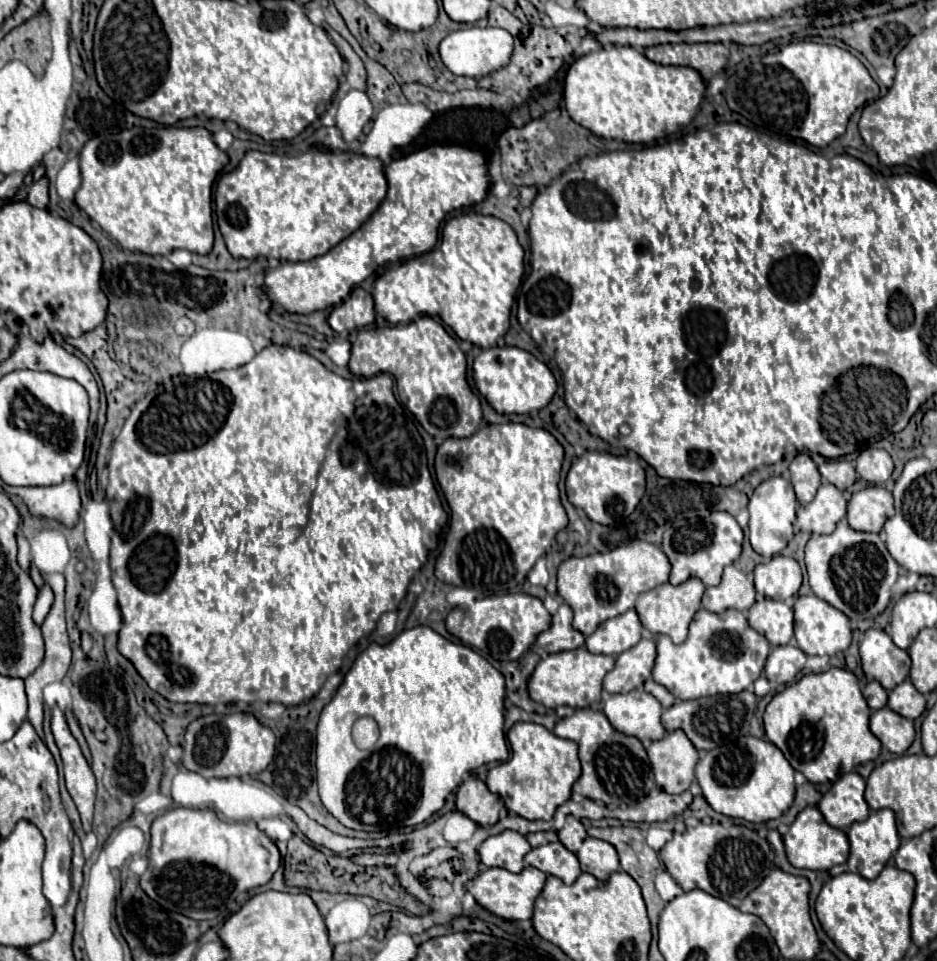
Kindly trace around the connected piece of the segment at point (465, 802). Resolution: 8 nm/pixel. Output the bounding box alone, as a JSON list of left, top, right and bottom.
[456,775,504,827]

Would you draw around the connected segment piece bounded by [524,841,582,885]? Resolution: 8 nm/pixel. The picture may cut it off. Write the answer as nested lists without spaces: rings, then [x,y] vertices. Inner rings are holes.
[[[560,841],[530,849],[530,853],[526,853],[524,861],[548,875],[560,877],[566,885],[574,883],[578,879],[578,875],[582,873],[578,857],[572,851],[568,851]]]

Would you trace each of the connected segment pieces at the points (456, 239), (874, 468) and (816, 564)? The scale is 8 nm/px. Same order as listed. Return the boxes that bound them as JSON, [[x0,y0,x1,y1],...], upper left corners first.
[[372,213,524,347],[856,449,894,483],[804,519,898,619]]

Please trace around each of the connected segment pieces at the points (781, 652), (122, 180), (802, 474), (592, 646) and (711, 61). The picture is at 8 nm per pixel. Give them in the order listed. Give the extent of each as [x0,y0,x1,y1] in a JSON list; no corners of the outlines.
[[764,643,806,683],[76,127,228,255],[790,453,820,505],[586,609,642,655],[644,43,728,79]]

